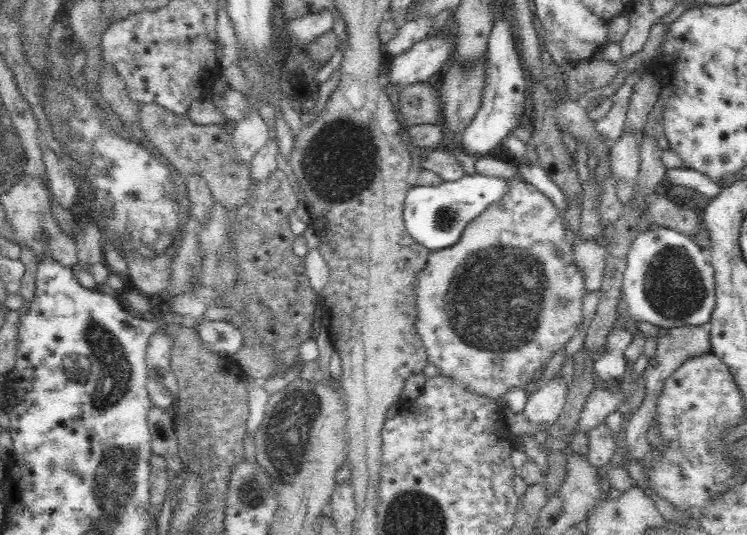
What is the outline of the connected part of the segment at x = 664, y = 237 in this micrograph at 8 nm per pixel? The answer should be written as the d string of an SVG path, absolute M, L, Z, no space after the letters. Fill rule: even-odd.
M659 226L656 230L642 230L634 238L624 272L622 291L626 314L639 322L649 322L659 328L671 329L684 325L708 325L716 306L718 290L716 270L709 264L707 254L689 237L676 230Z

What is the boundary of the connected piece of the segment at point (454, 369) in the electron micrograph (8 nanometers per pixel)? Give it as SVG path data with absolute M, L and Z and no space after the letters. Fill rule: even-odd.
M518 170L517 172L517 175L508 179L510 184L508 184L506 194L500 200L486 206L486 210L482 210L478 218L468 222L457 244L430 252L425 270L422 270L422 274L418 274L418 292L416 292L416 330L425 348L428 364L438 368L440 375L467 386L468 390L499 401L510 388L514 386L525 388L547 366L550 358L565 348L568 340L580 326L583 297L587 294L584 288L584 276L573 260L573 246L566 239L565 224L560 211L554 207L554 203L548 197L544 196L533 184L526 182Z

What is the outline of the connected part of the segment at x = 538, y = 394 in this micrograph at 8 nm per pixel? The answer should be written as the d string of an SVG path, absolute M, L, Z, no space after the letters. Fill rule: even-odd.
M558 374L527 396L524 416L533 424L543 424L547 428L553 426L565 405L567 382Z

